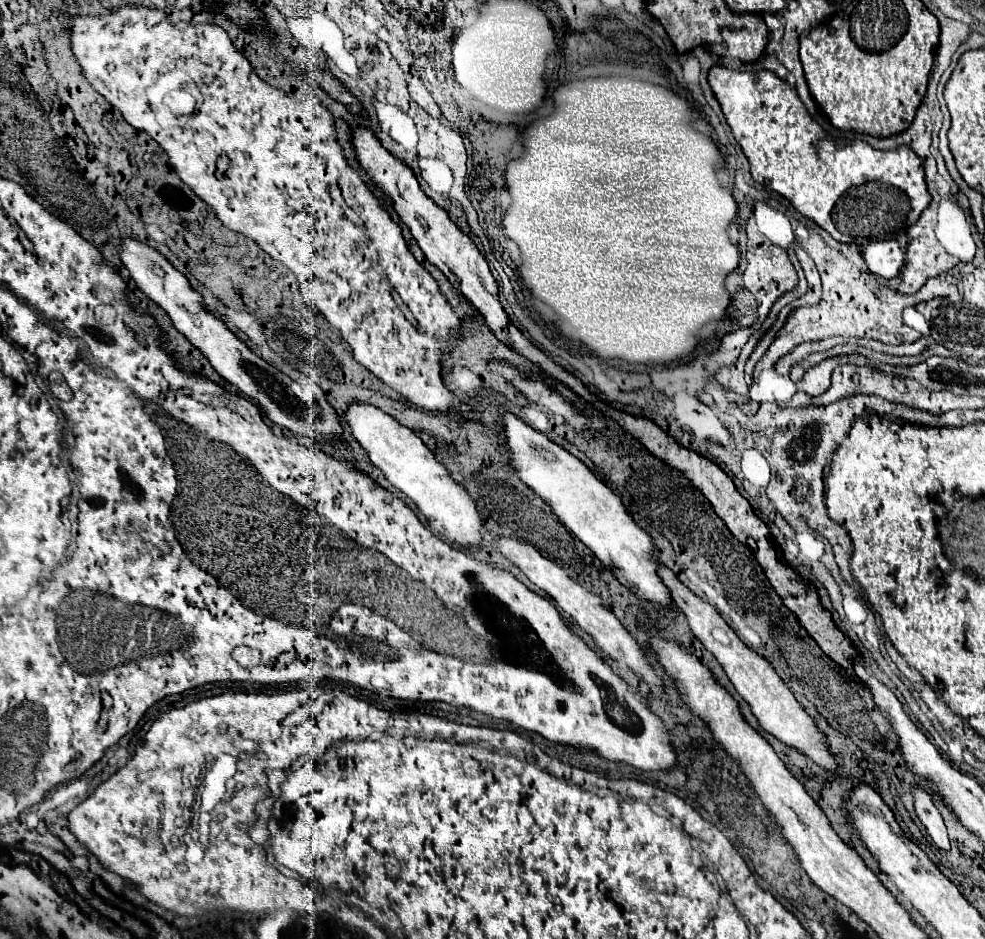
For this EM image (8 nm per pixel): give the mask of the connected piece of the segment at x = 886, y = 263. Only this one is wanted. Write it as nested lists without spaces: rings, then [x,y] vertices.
[[[896,239],[874,241],[864,249],[864,259],[874,275],[882,279],[892,279],[904,265],[904,251]]]

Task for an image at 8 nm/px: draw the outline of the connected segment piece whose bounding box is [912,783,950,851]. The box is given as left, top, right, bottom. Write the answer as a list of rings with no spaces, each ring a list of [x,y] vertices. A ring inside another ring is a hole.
[[[912,783],[912,797],[914,797],[914,811],[918,815],[918,819],[922,821],[922,825],[926,827],[928,835],[932,837],[932,841],[944,849],[950,851],[950,841],[948,841],[948,833],[946,833],[946,825],[932,801],[932,797],[918,785]]]

